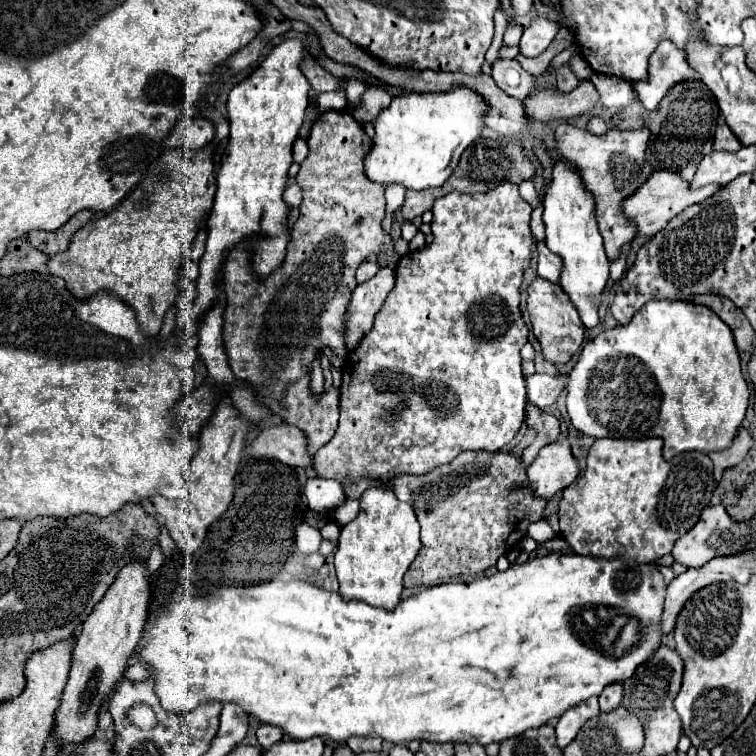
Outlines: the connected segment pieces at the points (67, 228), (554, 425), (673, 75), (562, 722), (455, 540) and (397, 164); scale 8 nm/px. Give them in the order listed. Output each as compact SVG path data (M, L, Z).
M82 210L82 212L78 212L76 216L72 216L64 226L60 226L58 230L54 230L54 232L32 230L32 232L28 234L28 240L30 240L30 244L36 246L38 250L46 252L48 256L54 256L54 254L62 252L62 250L68 246L72 234L74 234L78 228L82 228L90 218L92 218L92 210Z
M528 406L528 408L526 408L526 424L532 426L532 428L538 432L536 440L534 440L534 442L522 452L522 456L520 456L520 460L522 460L524 464L530 464L532 458L536 458L536 452L538 452L542 446L546 446L546 444L558 440L558 436L560 436L560 422L558 422L556 416L544 412L544 410L540 410L540 408L530 408L530 406Z
M664 40L649 58L648 78L632 82L632 86L638 92L638 100L644 102L644 108L654 110L674 84L690 78L698 80L700 76L688 66L684 50Z
M596 696L588 698L588 702L580 702L580 706L574 706L572 710L566 710L556 724L556 744L560 748L566 748L574 740L574 736L578 734L582 724L588 718L598 716L598 714L600 714L600 710L598 710L598 698Z
M464 452L454 462L438 466L424 476L400 476L390 480L398 500L412 504L422 528L422 548L418 558L404 574L404 588L414 590L418 586L434 586L448 580L462 580L472 576L484 576L488 568L496 566L498 556L514 548L524 536L530 522L542 518L546 500L534 498L528 490L526 466L508 452Z
M458 86L448 92L408 92L406 96L392 98L392 104L382 110L376 116L374 122L374 140L372 140L372 150L368 152L364 164L366 164L366 174L370 180L380 182L380 184L404 184L406 188L412 190L426 190L426 188L438 188L442 186L454 168L458 166L460 154L478 138L482 138L482 132L486 128L486 116L488 116L488 104L484 98L466 88Z

